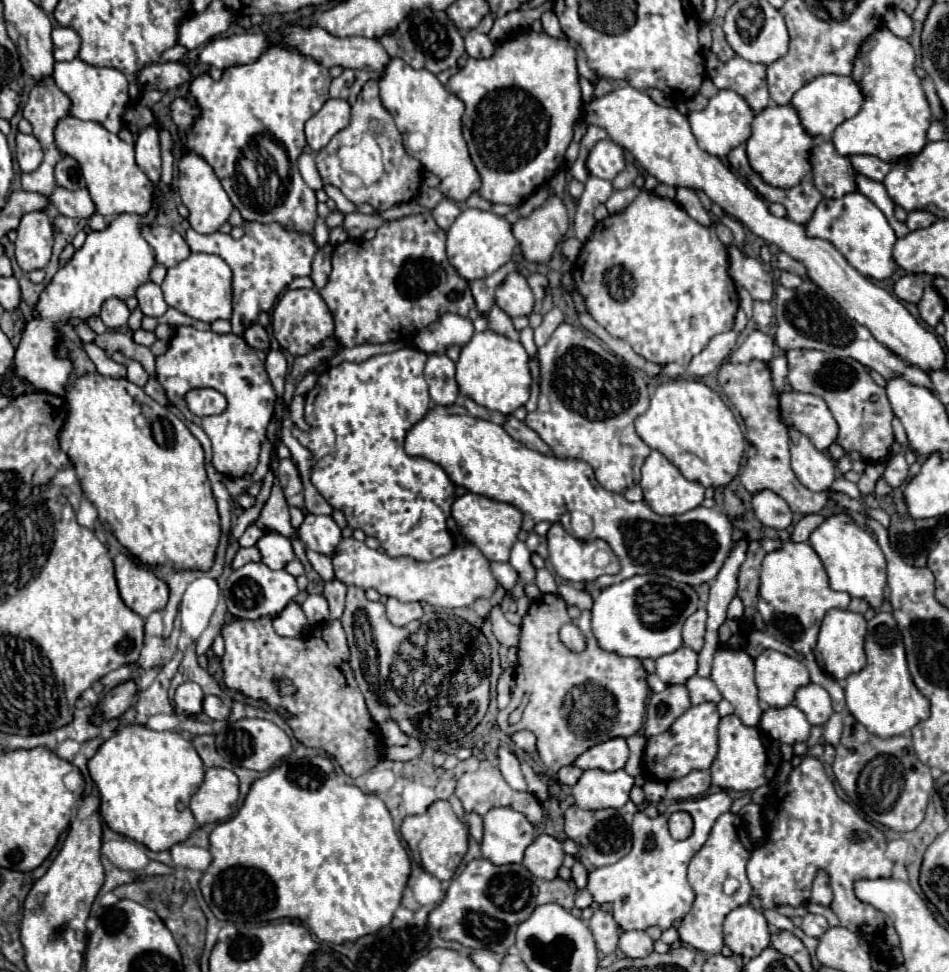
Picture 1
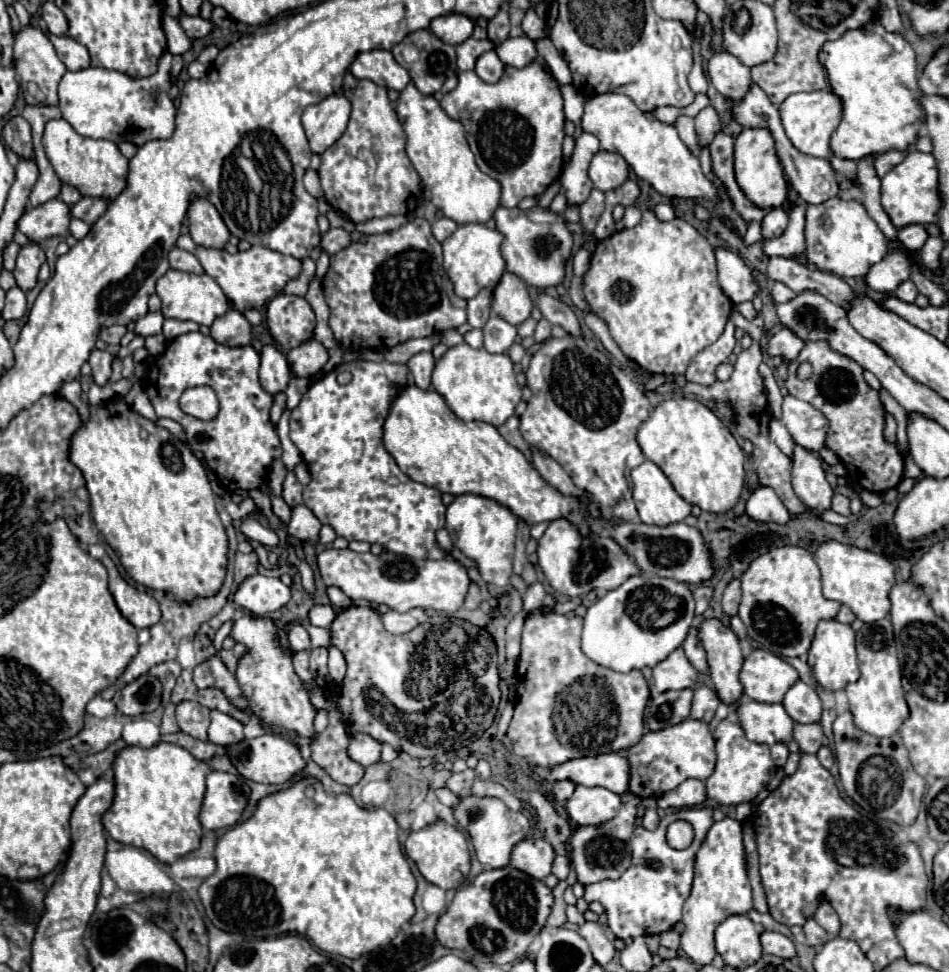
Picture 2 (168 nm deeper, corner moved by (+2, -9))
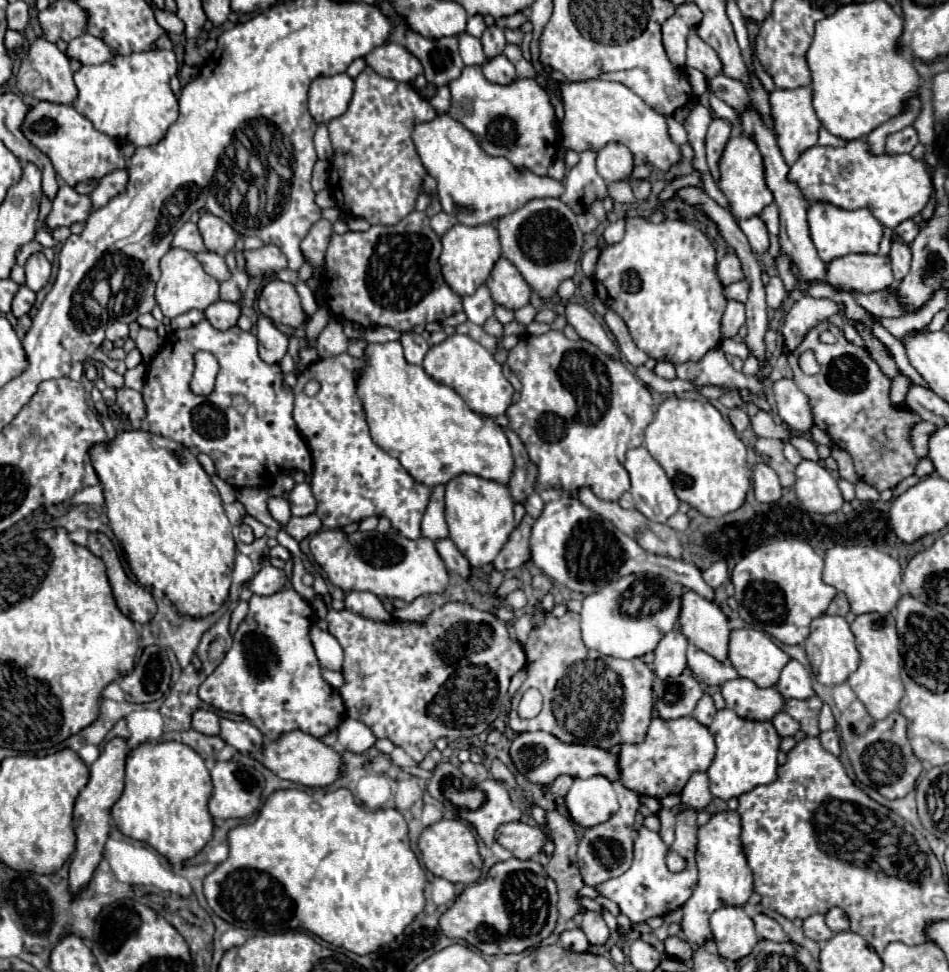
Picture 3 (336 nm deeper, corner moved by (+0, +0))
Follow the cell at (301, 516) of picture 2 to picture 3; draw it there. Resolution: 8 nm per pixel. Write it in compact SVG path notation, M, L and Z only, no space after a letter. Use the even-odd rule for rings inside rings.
M309 483L295 485L293 491L289 493L289 503L291 503L291 513L295 517L307 517L315 513L315 499L313 499Z

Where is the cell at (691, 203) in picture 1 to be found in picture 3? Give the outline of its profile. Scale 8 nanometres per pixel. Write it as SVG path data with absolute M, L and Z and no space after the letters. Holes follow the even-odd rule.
M727 253L719 263L717 263L717 275L721 279L721 283L727 287L731 283L743 281L745 273L743 273L743 265L739 261L739 257L735 253Z

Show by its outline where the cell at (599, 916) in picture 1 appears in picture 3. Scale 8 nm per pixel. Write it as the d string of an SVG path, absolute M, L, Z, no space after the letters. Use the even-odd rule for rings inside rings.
M585 911L581 929L587 935L591 945L605 945L607 939L609 939L609 927L603 921L603 917L599 913L595 913L595 911Z

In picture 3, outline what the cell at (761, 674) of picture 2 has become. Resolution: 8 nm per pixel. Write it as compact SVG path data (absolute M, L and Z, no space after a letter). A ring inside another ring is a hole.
M733 629L729 661L737 669L739 677L751 679L757 687L775 687L781 669L791 661L791 657L763 631Z

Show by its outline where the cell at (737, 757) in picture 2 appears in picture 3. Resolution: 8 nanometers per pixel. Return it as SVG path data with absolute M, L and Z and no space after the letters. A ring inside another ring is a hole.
M721 709L709 725L709 731L717 743L717 755L707 769L711 793L715 797L729 801L731 797L741 797L753 787L767 785L777 779L777 753L781 739L771 723L753 723L749 719L741 719L735 711Z

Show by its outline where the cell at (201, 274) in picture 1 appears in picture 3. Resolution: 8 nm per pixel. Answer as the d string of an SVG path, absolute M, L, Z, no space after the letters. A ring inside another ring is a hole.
M173 247L161 259L161 279L157 283L155 299L157 299L163 315L169 317L169 319L173 319L173 317L177 317L181 313L187 313L191 309L205 311L209 305L219 301L219 281L203 271L201 263L195 259L193 253Z

